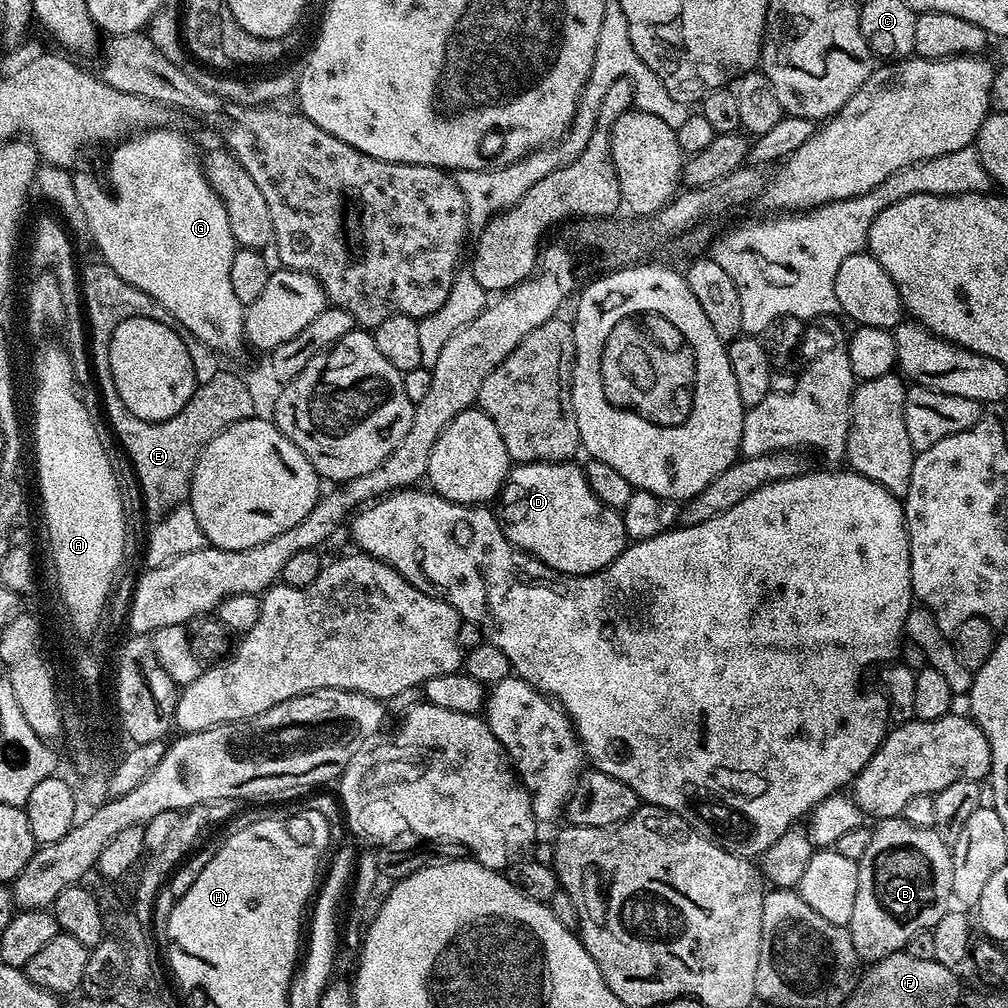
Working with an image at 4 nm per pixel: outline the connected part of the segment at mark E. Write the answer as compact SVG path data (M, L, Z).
M218 372L206 381L203 379L186 406L168 420L138 418L122 402L114 384L98 390L98 396L104 402L113 437L132 463L144 500L144 515L152 522L164 519L189 499L193 470L205 445L230 425L255 417L248 386L241 375L232 372Z

